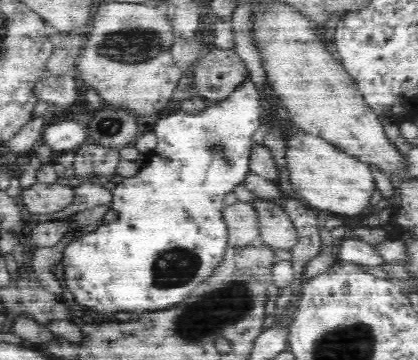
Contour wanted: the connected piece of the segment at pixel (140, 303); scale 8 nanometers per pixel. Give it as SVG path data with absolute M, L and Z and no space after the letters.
M246 69L237 87L215 105L208 105L199 114L183 111L165 118L156 118L154 132L157 147L148 154L148 165L140 167L133 177L123 178L112 191L113 210L119 214L116 221L101 221L101 225L89 225L81 218L68 218L65 233L65 248L62 259L56 265L65 269L63 279L71 297L87 309L101 315L117 315L121 311L133 311L140 315L145 311L170 308L189 299L190 293L213 273L222 261L226 245L225 223L221 209L224 196L234 186L243 184L249 170L249 153L254 146L251 137L258 128L258 89L252 80L251 70Z

